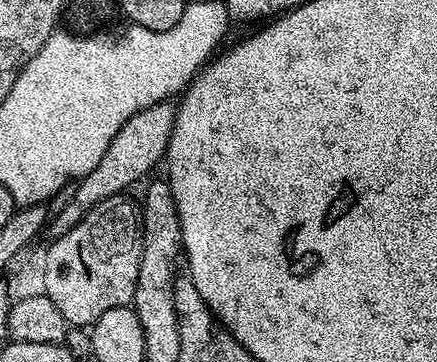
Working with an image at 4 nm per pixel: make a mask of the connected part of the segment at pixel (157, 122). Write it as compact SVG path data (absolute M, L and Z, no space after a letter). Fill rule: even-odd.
M162 101L143 108L139 113L130 117L119 129L117 145L111 146L99 157L99 165L91 169L72 188L73 196L61 207L57 216L52 216L47 231L50 236L56 237L67 233L81 218L90 211L99 201L107 201L111 197L128 192L132 183L137 183L157 162L166 158L169 150L169 138L173 132L173 117L175 107L172 102Z

